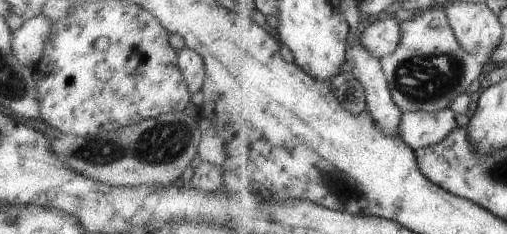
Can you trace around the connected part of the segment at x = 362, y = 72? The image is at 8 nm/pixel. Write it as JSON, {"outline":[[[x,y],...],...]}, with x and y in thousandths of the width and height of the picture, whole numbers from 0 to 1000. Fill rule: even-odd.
{"outline":[[[710,115],[704,145],[686,201],[682,261],[694,278],[694,312],[722,372],[726,406],[726,474],[742,509],[742,526],[765,568],[781,577],[789,568],[789,517],[795,479],[783,457],[767,359],[753,299],[753,248],[738,244],[726,209],[714,201],[714,137]]]}

